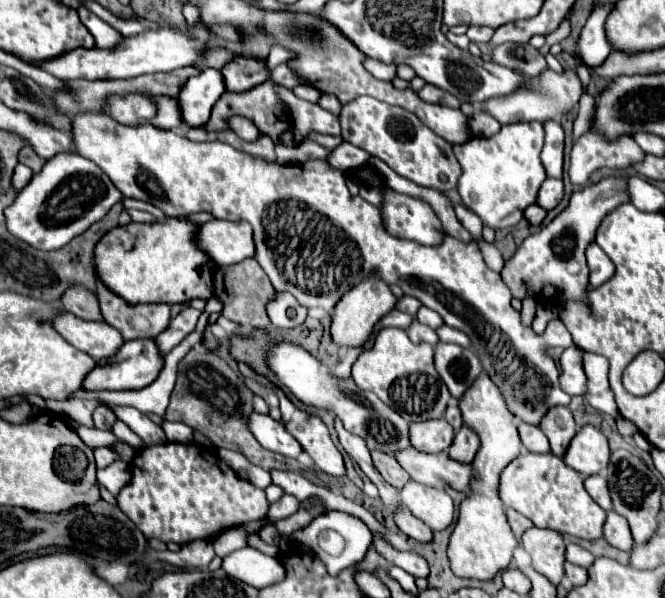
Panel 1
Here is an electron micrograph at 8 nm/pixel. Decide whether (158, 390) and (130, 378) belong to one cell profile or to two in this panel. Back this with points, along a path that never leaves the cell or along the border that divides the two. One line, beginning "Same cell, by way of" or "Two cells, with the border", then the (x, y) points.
Two cells, with the border (82, 387), (89, 391), (141, 390), (152, 384), (160, 375), (160, 372), (164, 369), (165, 356)

